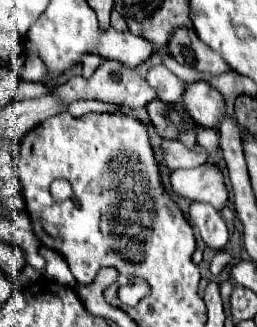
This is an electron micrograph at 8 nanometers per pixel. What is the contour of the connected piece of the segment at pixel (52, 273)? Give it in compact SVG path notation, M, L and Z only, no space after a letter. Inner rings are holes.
M41 247L39 255L45 259L45 277L47 279L61 283L61 285L67 285L67 287L75 287L75 279L69 271L69 263L65 261L65 257L61 253L51 251L47 247Z

